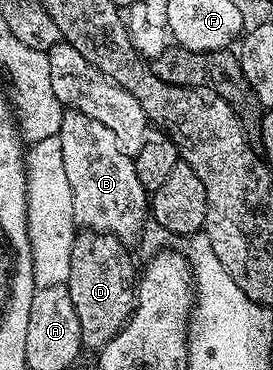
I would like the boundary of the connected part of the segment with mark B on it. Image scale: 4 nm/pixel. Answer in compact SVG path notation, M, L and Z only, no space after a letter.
M74 108L62 116L59 136L63 143L63 164L71 183L74 226L94 233L110 233L126 243L136 242L147 224L147 194L143 183L139 183L139 175L135 175L133 158L123 152L119 143L115 143L115 135L111 135L99 119L91 119L91 115L83 115Z

